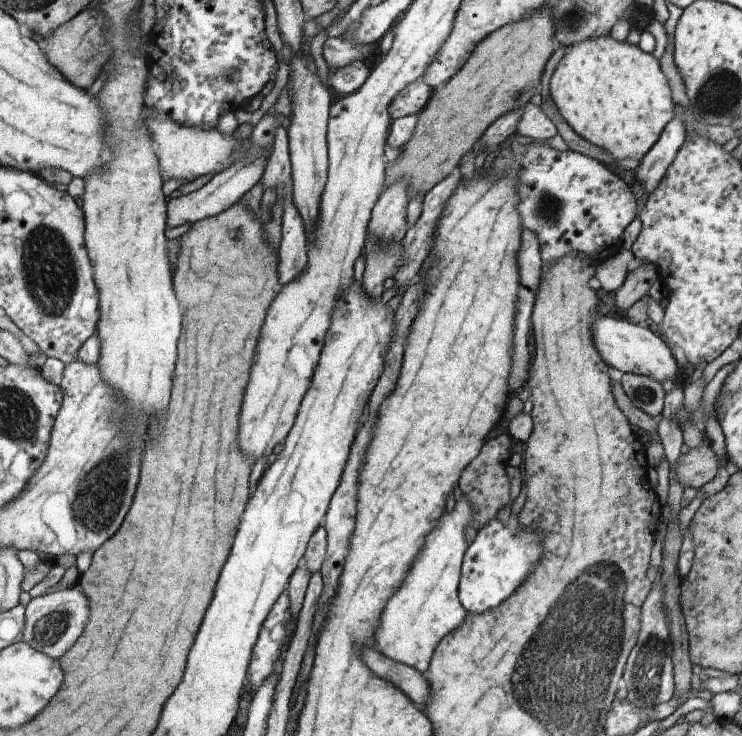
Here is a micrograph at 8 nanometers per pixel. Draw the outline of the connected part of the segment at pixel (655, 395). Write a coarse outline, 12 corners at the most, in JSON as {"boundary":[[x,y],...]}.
{"boundary":[[625,373],[619,386],[631,402],[661,418],[665,392],[653,377]]}

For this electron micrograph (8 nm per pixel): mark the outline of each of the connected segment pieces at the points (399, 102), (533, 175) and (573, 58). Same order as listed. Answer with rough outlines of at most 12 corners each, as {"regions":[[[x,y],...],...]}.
{"regions":[[[411,83],[393,101],[392,118],[418,116],[434,90]],[[513,143],[522,229],[542,260],[604,264],[632,190],[576,145]],[[610,35],[550,80],[578,142],[641,160],[676,106],[659,60]]]}

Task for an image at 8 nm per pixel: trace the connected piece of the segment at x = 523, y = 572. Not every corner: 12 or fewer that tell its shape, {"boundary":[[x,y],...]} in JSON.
{"boundary":[[519,516],[478,531],[460,600],[483,614],[512,597],[545,552]]}

